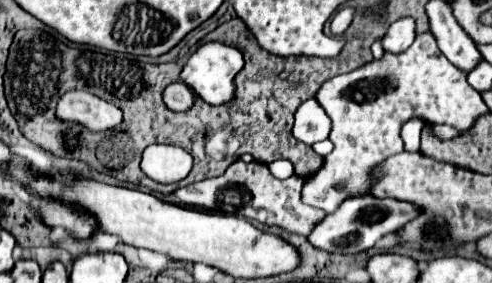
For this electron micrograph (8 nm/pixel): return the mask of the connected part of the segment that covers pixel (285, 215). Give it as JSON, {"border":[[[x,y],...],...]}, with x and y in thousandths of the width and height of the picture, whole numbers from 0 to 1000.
{"border":[[[482,562],[478,576],[465,583],[465,597],[453,618],[368,661],[356,675],[356,696],[364,703],[364,717],[384,731],[417,731],[417,739],[433,739],[465,760],[486,760],[486,767],[518,774],[543,795],[567,795],[608,830],[624,830],[648,781],[657,781],[657,767],[665,767],[665,753],[644,746],[628,724],[616,724],[612,661],[616,661],[616,625],[608,618],[591,618],[587,633],[571,640],[551,618],[539,576],[526,576],[526,569],[498,576]]]}

